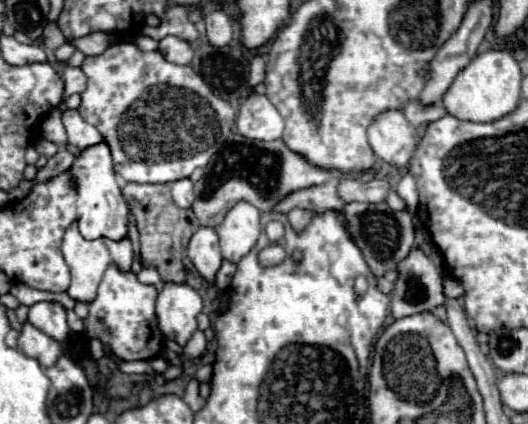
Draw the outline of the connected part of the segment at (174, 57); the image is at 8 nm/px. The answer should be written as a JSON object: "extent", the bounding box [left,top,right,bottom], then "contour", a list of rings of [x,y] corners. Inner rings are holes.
{"extent":[159,37,193,65],"contour":[[[165,37],[159,41],[161,55],[175,65],[189,65],[193,59],[193,49],[187,41],[179,37]]]}

